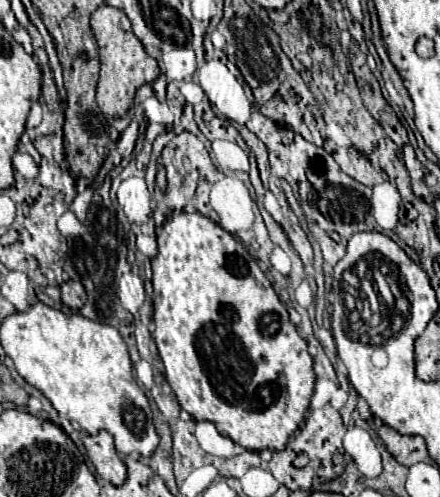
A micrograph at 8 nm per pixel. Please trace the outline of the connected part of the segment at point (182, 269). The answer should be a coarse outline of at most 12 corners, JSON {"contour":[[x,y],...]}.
{"contour":[[200,213],[151,260],[184,411],[284,449],[312,357],[256,259]]}

